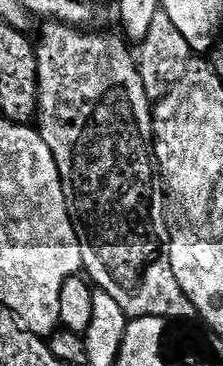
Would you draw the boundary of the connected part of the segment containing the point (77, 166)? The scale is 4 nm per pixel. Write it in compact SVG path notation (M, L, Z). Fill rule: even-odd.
M48 22L43 25L44 29L40 32L40 40L35 41L36 57L38 58L38 131L42 142L50 146L50 154L54 154L54 162L58 166L58 174L62 178L62 190L66 198L68 213L72 219L74 230L78 234L78 242L82 246L83 271L87 279L99 291L110 294L118 306L130 318L138 316L162 316L169 322L175 320L197 319L196 307L186 298L182 286L178 286L178 278L174 278L174 266L170 266L170 254L168 244L172 240L168 233L170 223L169 213L166 211L166 189L164 177L161 176L159 167L156 163L156 153L154 151L154 137L152 135L152 110L153 105L148 99L146 90L142 86L142 78L136 69L136 57L133 49L119 35L103 36L96 30L81 30L72 28L68 24L58 24Z

